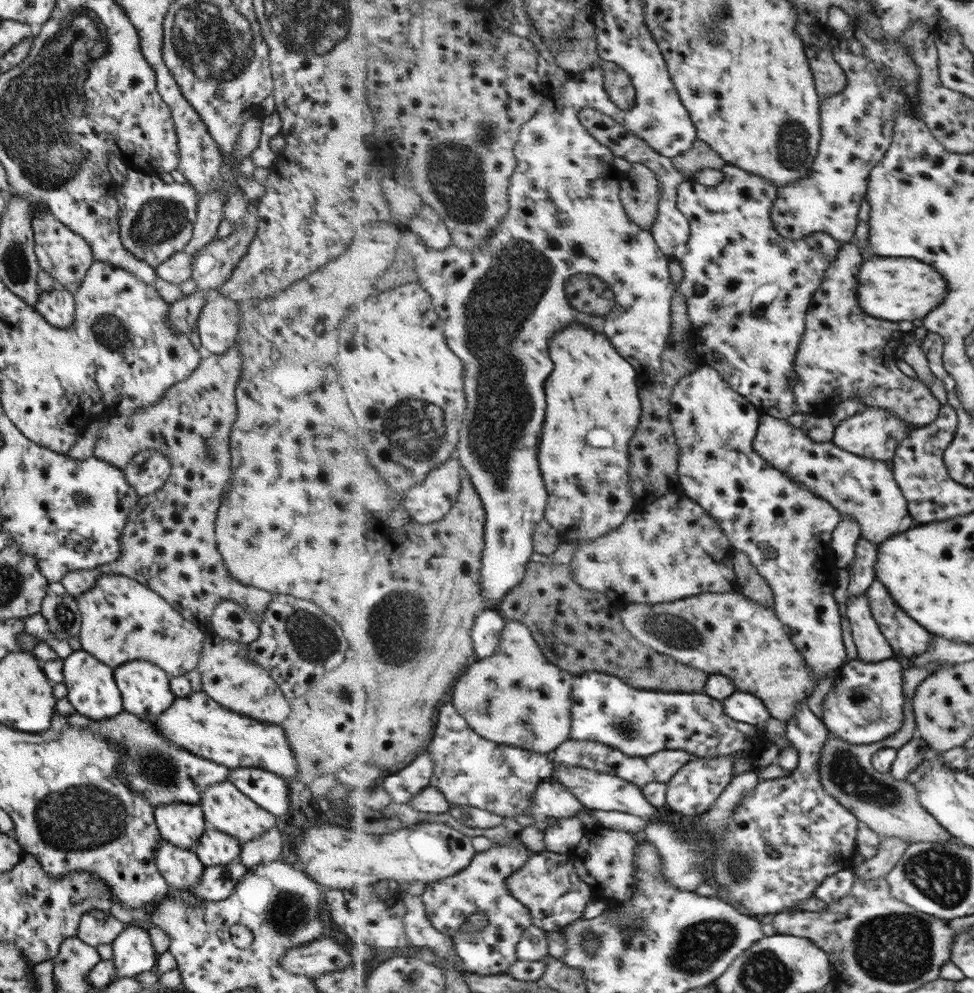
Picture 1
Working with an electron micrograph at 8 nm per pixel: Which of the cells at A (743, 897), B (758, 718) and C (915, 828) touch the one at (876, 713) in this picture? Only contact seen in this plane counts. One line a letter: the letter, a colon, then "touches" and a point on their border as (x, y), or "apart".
A: touches (824, 725)
B: apart
C: touches (889, 736)

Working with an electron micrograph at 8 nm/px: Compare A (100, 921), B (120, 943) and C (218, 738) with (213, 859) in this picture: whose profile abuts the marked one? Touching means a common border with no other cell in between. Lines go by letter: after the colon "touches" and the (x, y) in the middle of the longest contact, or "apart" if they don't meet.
A: apart
B: apart
C: apart

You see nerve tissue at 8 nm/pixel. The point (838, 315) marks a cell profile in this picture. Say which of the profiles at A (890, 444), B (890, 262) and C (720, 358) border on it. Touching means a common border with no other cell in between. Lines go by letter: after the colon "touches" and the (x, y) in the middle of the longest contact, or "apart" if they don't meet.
A: touches (893, 413)
B: touches (859, 301)
C: touches (805, 329)

